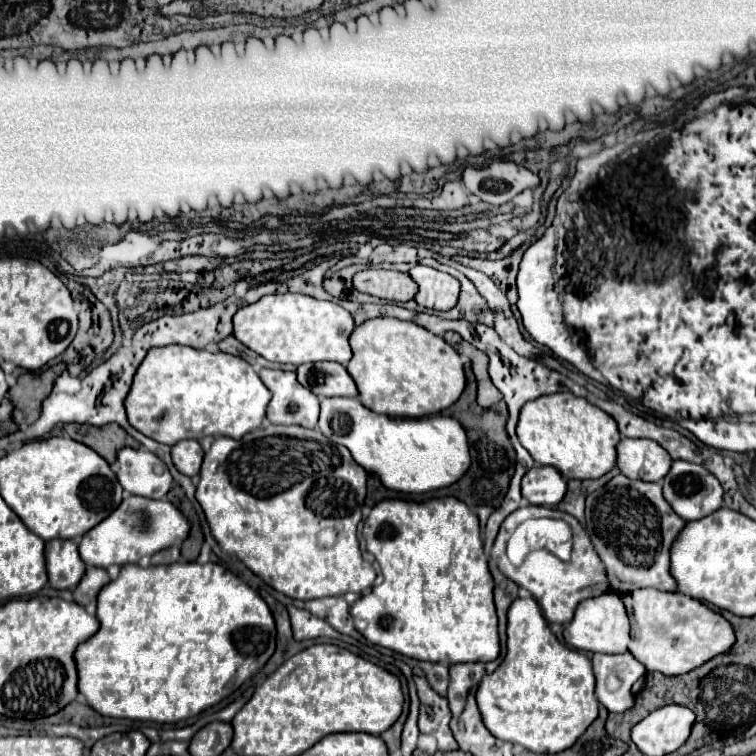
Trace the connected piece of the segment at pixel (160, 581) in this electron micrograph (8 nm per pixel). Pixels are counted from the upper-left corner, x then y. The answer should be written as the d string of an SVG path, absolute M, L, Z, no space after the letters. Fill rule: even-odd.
M181 562L181 564L169 564L169 566L147 566L141 568L137 564L127 564L121 566L121 572L117 580L111 580L97 596L97 620L99 620L99 630L93 634L87 642L79 644L75 650L75 664L77 664L77 674L79 674L79 692L85 696L87 704L111 718L127 718L127 720L141 720L141 722L179 722L191 716L197 716L205 708L215 706L221 702L225 696L231 694L233 688L241 686L245 680L253 676L255 670L259 670L275 652L275 622L269 612L269 606L265 600L251 590L243 580L233 576L229 570L223 570L219 564L207 562L207 564L197 564L197 562ZM235 680L233 688L227 684Z

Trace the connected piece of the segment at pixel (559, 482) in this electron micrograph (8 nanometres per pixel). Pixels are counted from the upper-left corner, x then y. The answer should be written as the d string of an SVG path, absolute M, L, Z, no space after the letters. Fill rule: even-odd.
M533 466L521 482L521 496L535 506L557 506L565 496L567 480L551 466Z

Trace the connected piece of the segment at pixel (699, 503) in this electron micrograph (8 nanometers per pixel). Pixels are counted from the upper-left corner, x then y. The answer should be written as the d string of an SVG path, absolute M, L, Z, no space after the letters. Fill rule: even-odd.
M675 460L671 464L671 470L667 472L667 476L661 480L663 486L663 498L671 504L671 508L677 512L677 516L681 516L683 520L699 520L709 516L711 512L721 508L723 502L723 488L719 484L719 480L707 472L703 466L685 462L685 460Z

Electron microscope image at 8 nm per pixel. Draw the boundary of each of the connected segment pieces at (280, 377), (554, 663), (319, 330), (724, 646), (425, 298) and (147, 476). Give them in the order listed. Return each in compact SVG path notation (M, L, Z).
M263 368L259 370L259 378L271 392L271 402L267 406L267 420L271 424L317 426L319 398L297 382L295 372Z
M517 598L507 612L507 654L499 668L483 676L477 688L477 706L481 710L485 728L489 728L489 732L499 740L521 744L529 752L539 754L563 752L597 718L599 702L595 698L595 676L591 660L555 638L535 598Z
M273 294L263 296L255 304L247 304L233 316L233 336L245 344L249 350L257 352L265 360L279 362L279 364L293 364L301 366L305 362L339 362L347 364L351 358L351 346L349 346L349 334L353 332L355 324L347 310L333 302L317 300L305 294Z
M639 588L619 596L631 614L629 652L647 668L647 672L661 672L667 676L687 674L713 656L727 652L735 642L733 628L721 614L681 592Z
M417 264L409 270L409 276L417 282L419 292L415 296L415 302L423 308L433 310L449 310L457 304L459 296L459 280L445 272L437 272L429 266Z
M121 448L117 454L115 474L125 492L151 500L161 500L171 488L171 472L151 452L139 452L133 448Z

